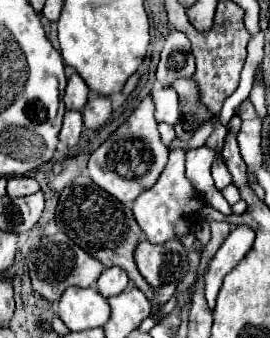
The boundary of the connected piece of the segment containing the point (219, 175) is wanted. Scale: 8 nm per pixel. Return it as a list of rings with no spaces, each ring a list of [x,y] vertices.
[[[219,155],[219,157],[217,157],[217,161],[213,163],[213,169],[211,169],[211,171],[213,171],[213,179],[215,179],[215,185],[217,185],[217,189],[219,189],[219,191],[233,183],[233,181],[231,181],[231,175],[229,175],[229,171],[227,171],[227,167],[225,167],[223,159],[221,159],[221,155]]]

